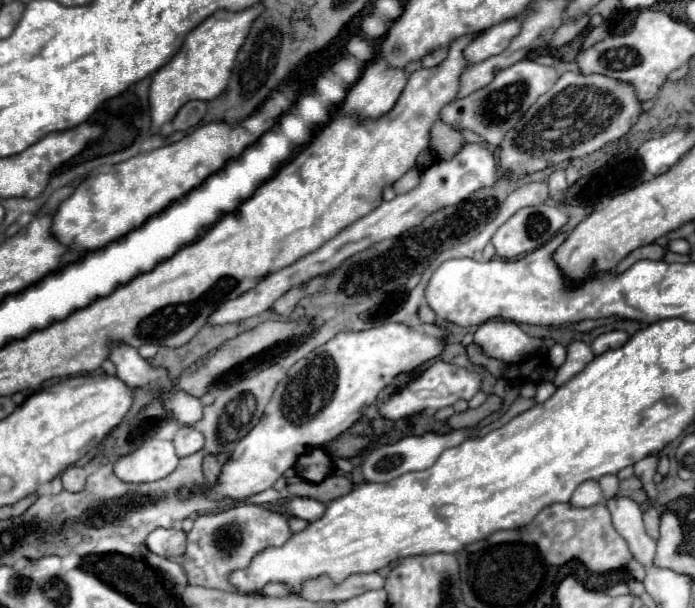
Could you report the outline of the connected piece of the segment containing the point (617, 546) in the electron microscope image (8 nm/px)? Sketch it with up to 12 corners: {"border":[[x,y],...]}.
{"border":[[552,504],[524,542],[554,566],[626,568],[632,554],[604,504]]}

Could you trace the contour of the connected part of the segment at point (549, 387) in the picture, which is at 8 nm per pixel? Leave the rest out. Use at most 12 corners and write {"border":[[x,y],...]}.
{"border":[[542,382],[536,388],[536,402],[546,402],[556,386]]}

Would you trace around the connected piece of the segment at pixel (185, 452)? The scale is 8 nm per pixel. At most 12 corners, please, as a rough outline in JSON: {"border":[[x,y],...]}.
{"border":[[192,426],[178,430],[176,454],[190,456],[204,446],[204,434]]}

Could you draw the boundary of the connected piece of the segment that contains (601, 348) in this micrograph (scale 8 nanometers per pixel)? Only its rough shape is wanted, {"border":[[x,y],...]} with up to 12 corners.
{"border":[[622,330],[600,334],[592,342],[598,356],[606,350],[620,348],[628,334]]}

